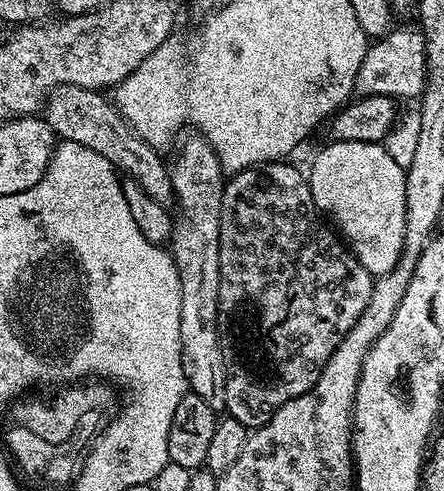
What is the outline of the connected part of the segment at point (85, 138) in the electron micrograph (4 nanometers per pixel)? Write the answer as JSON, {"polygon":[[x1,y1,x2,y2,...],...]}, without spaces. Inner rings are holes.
{"polygon":[[75,84,59,85,46,98,43,118,60,140,79,142,81,146,104,155,114,168,138,181,139,186,155,202,170,206,176,196,166,160,161,159,156,146,137,136,112,100,110,103,105,96,100,90,77,87]]}

